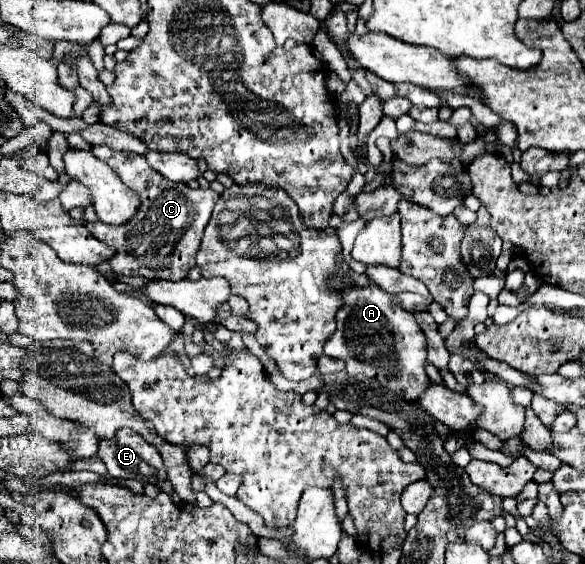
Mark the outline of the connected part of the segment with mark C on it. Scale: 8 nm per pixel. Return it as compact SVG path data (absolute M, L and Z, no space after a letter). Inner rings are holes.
M94 146L94 156L106 162L120 178L140 194L142 206L136 216L122 224L110 226L104 222L86 222L86 228L104 244L116 248L116 256L110 260L110 268L122 276L144 276L154 280L182 280L196 266L196 252L202 242L202 232L212 216L212 208L218 194L202 188L190 188L182 182L170 182L162 174L154 172L144 156L110 150L108 146Z

